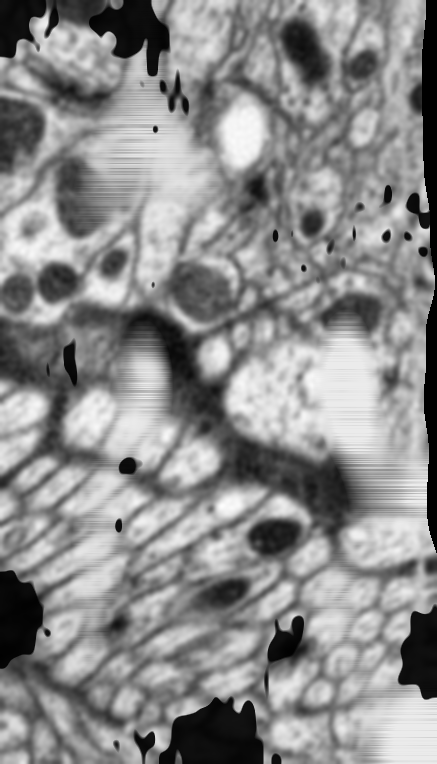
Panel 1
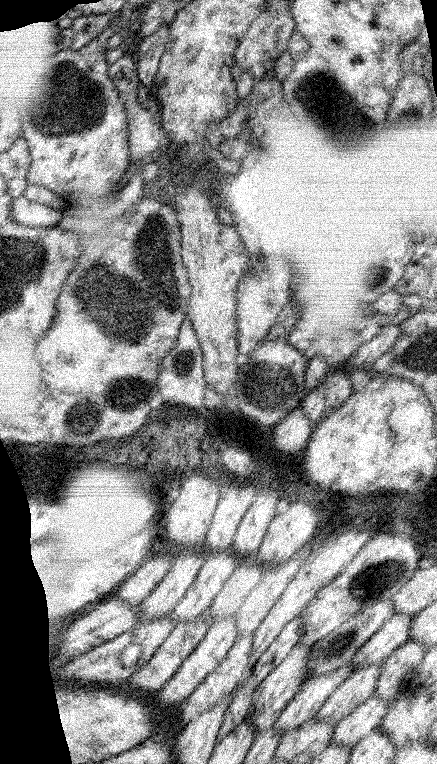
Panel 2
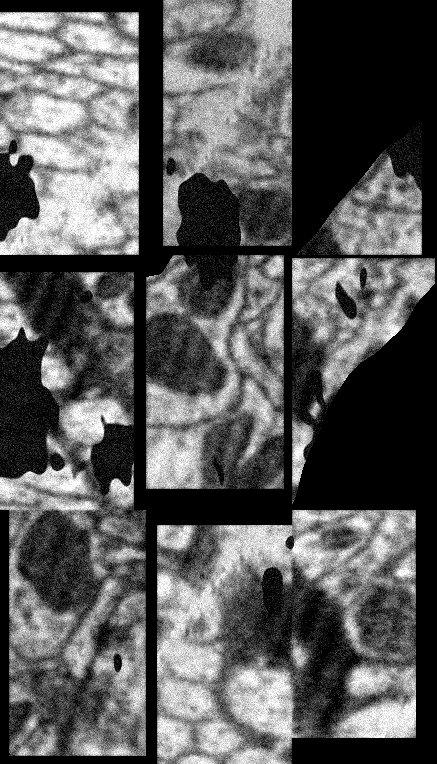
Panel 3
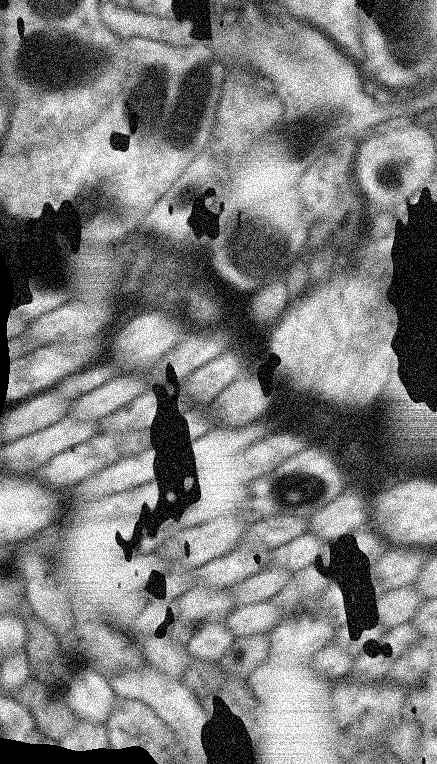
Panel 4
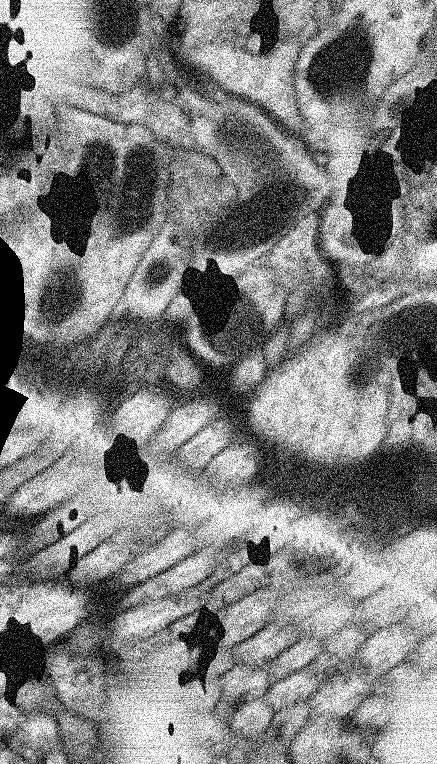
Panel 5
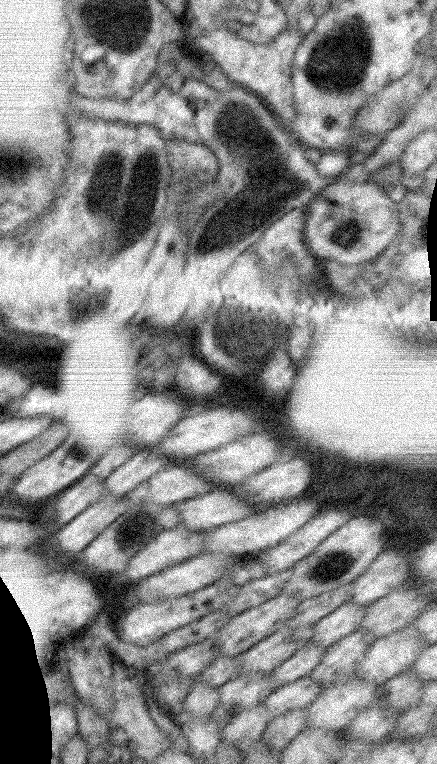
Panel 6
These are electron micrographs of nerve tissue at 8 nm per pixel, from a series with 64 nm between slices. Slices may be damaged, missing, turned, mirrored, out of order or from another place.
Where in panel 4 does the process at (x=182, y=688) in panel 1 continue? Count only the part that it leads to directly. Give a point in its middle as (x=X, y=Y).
(x=201, y=606)

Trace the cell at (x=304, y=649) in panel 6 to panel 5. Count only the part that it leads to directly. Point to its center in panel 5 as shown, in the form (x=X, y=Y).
(x=306, y=650)

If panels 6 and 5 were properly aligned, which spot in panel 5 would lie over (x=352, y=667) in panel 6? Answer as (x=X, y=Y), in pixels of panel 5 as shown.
(x=356, y=655)

